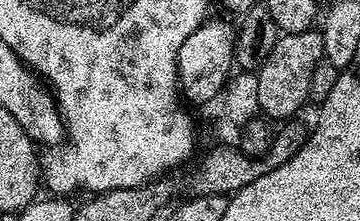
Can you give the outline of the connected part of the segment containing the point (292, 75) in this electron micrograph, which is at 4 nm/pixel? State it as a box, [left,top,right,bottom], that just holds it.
[256,28,324,119]

